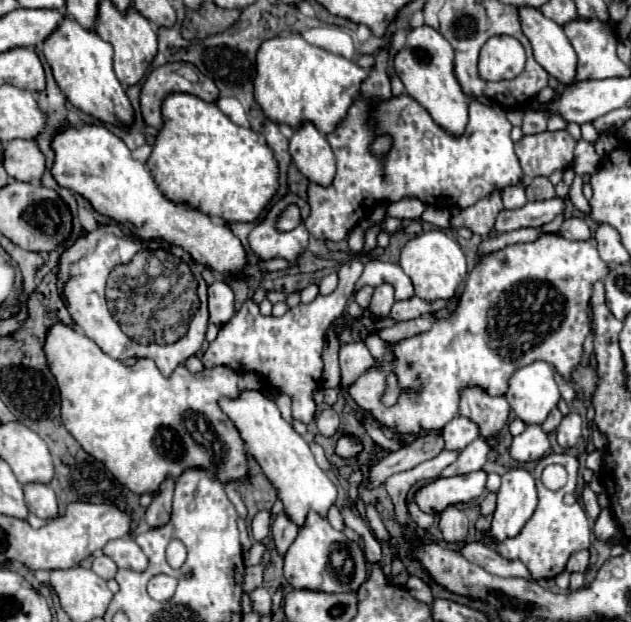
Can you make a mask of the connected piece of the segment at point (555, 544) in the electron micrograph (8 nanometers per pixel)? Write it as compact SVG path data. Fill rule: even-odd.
M561 453L561 455L543 457L533 471L533 477L537 483L537 497L539 497L533 517L525 523L525 527L521 529L521 533L517 537L507 539L505 543L493 543L491 539L487 539L489 547L493 547L497 553L505 555L507 559L521 559L529 567L531 575L537 581L557 577L565 569L565 565L573 553L577 553L581 549L589 549L589 545L591 545L591 521L589 521L583 505L579 501L575 501L573 505L565 505L565 501L563 501L565 495L577 497L577 469L579 469L579 461L573 455ZM551 463L563 465L569 473L565 487L561 487L559 491L549 491L541 483L541 471Z

